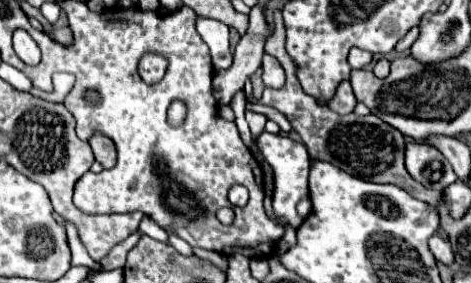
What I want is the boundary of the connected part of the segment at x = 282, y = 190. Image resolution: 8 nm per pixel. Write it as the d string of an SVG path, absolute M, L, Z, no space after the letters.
M263 132L263 134L257 136L257 146L259 146L259 152L265 156L265 160L273 168L273 180L275 180L273 208L277 210L277 216L279 218L289 218L289 222L293 222L295 226L301 226L303 220L297 214L297 204L309 194L307 192L307 176L309 176L309 162L311 162L305 144L295 142L289 136Z

